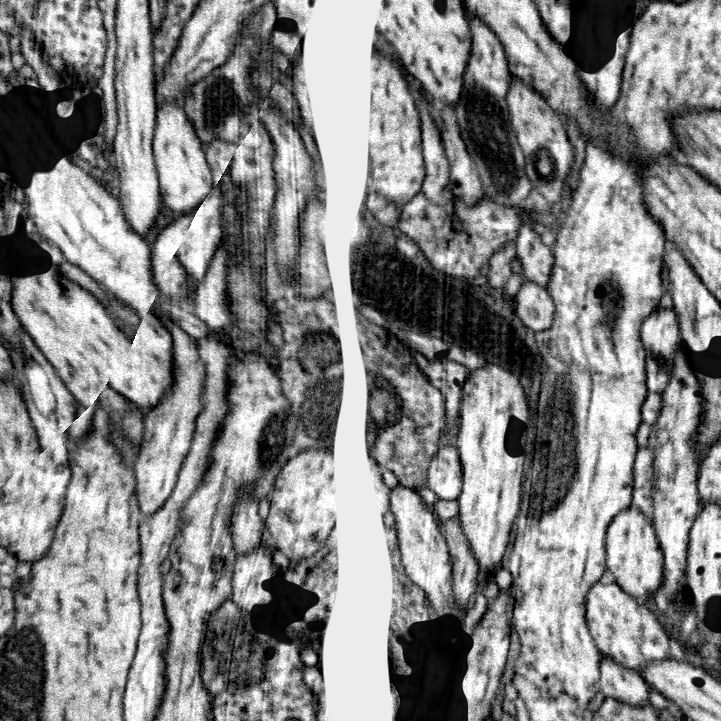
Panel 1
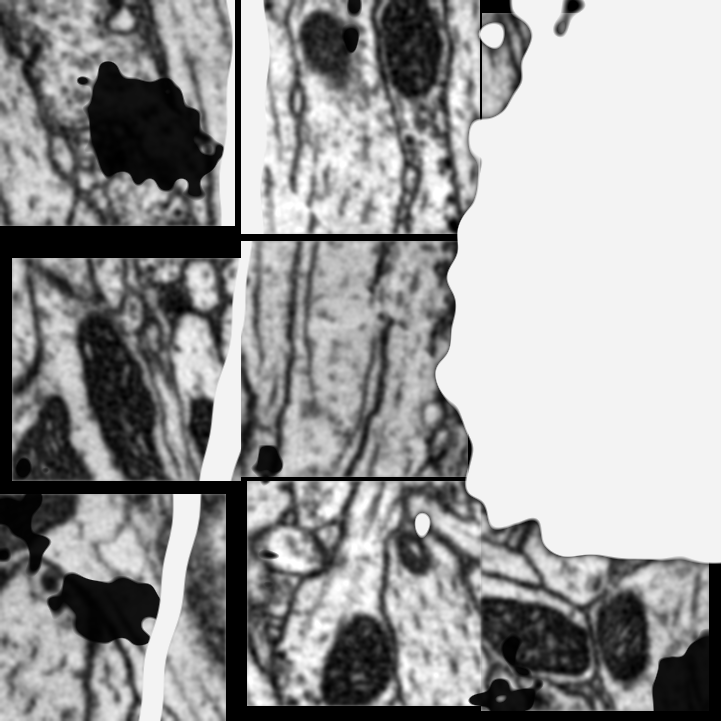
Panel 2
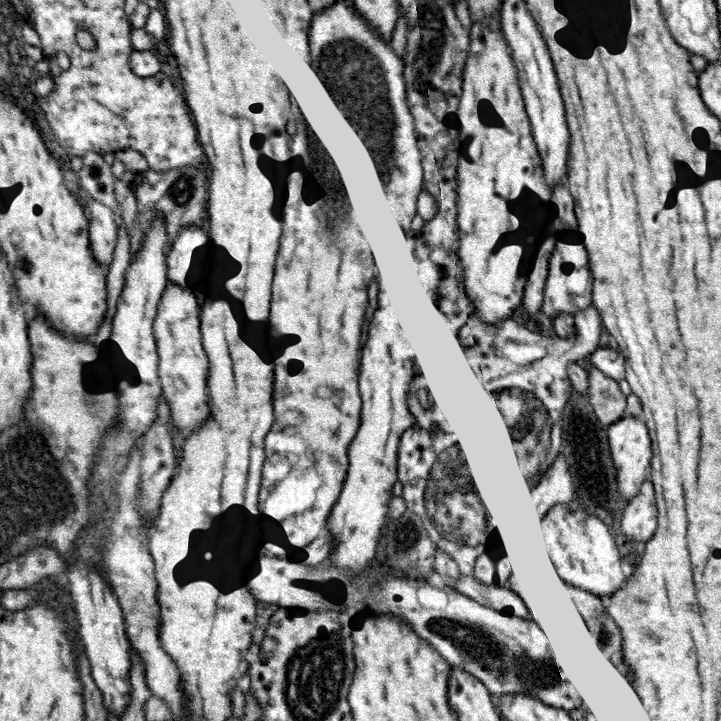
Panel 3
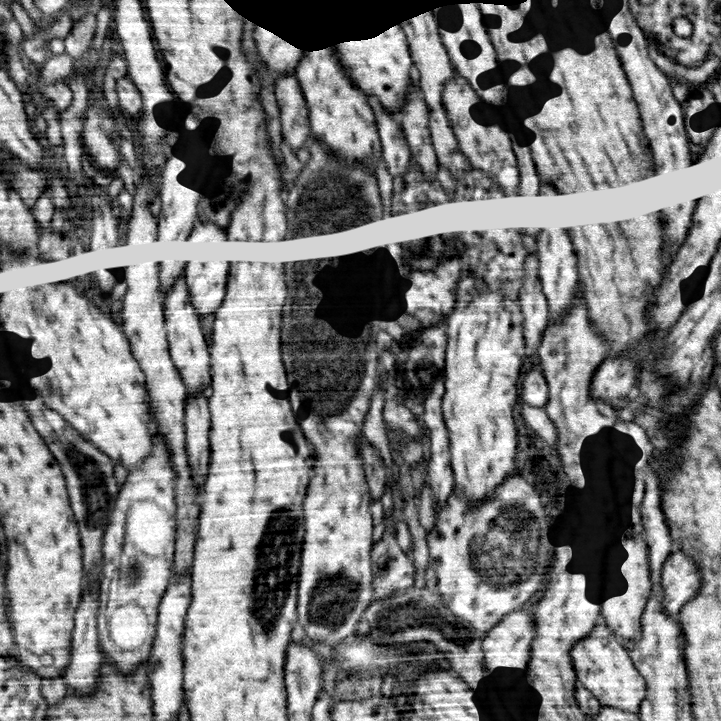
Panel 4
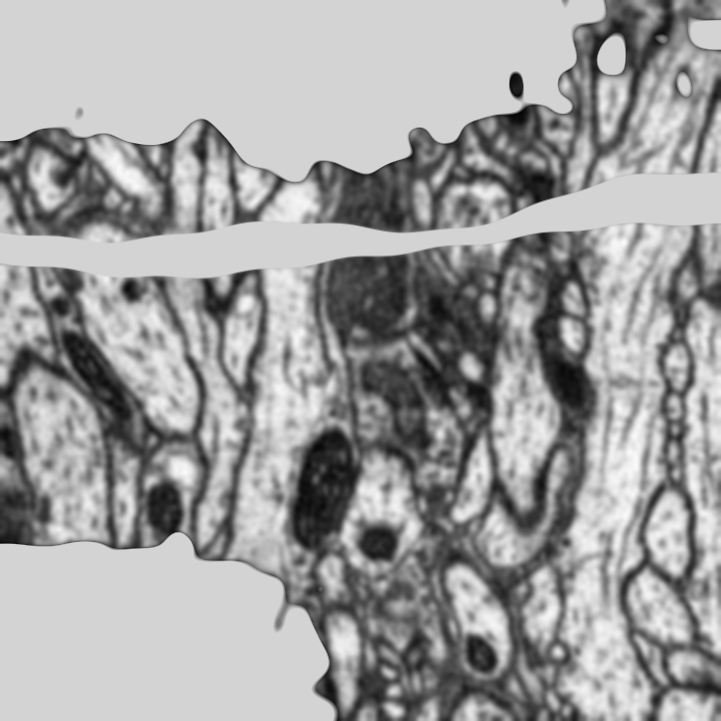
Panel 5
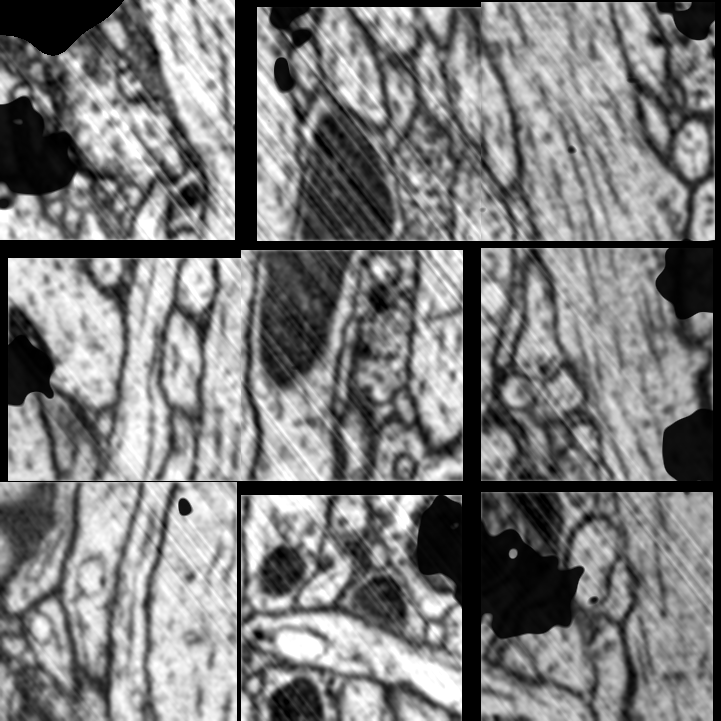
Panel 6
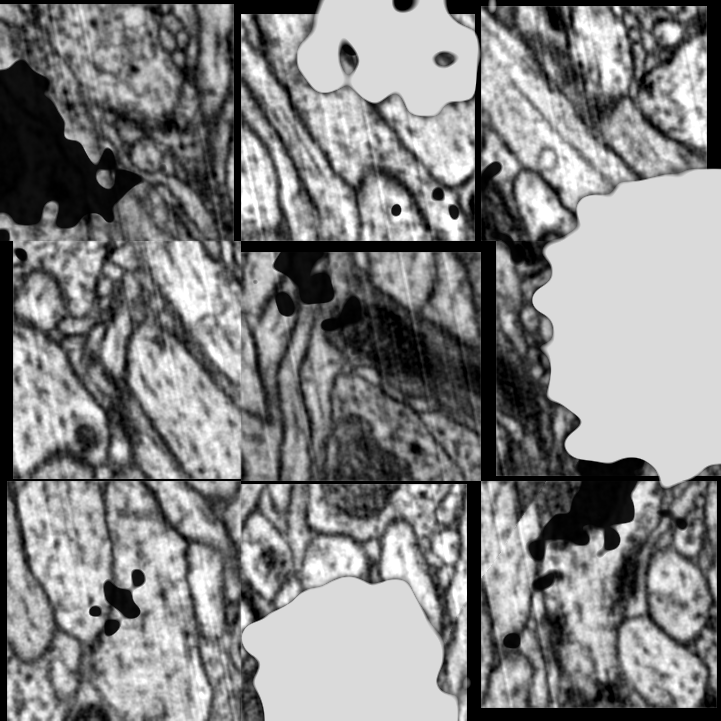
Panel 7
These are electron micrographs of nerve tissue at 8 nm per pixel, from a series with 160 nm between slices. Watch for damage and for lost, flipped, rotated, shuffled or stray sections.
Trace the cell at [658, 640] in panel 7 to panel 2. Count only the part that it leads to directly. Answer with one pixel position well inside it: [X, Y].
[570, 564]

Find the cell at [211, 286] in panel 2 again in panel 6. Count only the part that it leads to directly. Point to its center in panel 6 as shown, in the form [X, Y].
[196, 282]

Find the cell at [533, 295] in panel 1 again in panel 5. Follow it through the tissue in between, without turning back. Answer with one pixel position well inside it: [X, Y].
[570, 332]

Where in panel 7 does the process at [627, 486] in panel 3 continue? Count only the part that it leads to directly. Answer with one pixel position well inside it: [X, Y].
[679, 599]

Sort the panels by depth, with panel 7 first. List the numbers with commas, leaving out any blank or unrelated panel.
7, 1, 5, 4, 6, 3, 2

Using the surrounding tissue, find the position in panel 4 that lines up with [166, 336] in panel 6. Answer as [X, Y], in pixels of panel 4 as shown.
[174, 355]

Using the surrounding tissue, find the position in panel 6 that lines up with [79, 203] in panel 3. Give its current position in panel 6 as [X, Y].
[73, 233]

